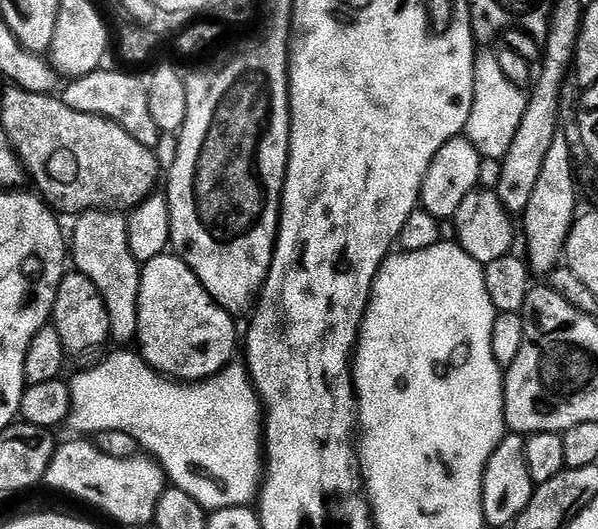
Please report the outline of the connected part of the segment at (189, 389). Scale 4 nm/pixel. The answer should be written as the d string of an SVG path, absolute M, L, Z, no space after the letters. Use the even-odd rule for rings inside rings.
M117 350L109 354L98 366L74 376L68 383L69 412L67 426L78 430L78 435L95 436L99 432L127 432L138 447L150 450L168 481L176 489L187 492L206 511L222 510L242 505L241 498L241 445L245 442L245 421L259 407L255 391L240 365L230 364L203 382L182 384L162 376L145 363L140 353L128 354Z

